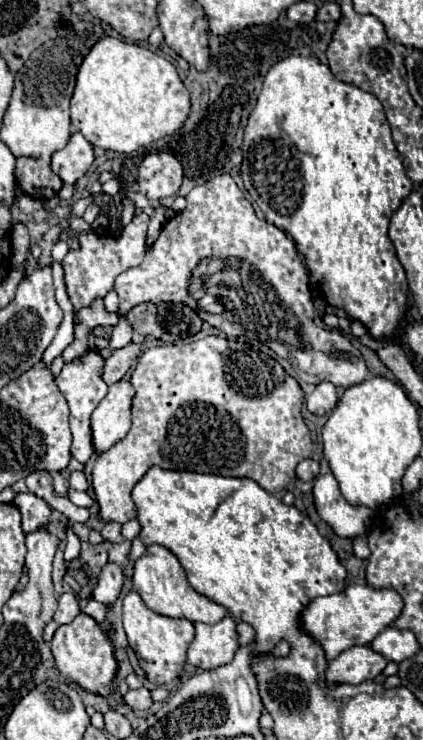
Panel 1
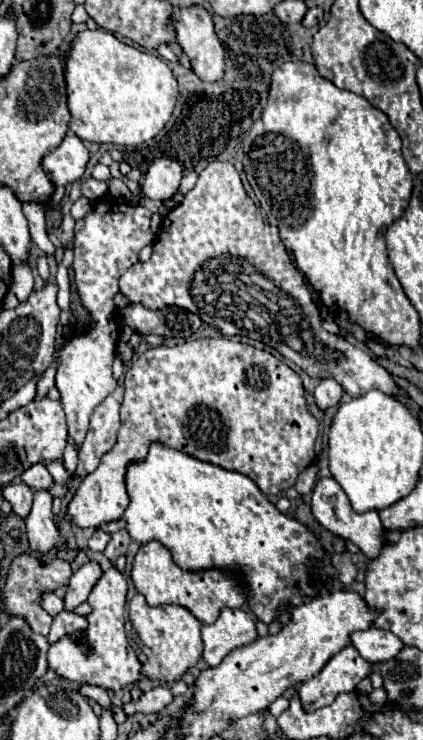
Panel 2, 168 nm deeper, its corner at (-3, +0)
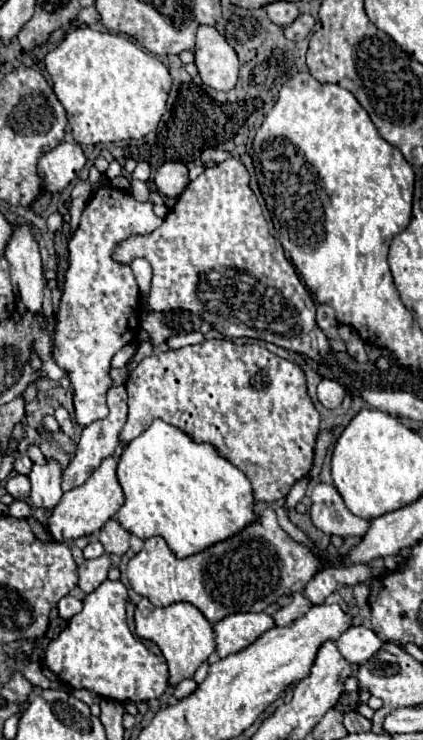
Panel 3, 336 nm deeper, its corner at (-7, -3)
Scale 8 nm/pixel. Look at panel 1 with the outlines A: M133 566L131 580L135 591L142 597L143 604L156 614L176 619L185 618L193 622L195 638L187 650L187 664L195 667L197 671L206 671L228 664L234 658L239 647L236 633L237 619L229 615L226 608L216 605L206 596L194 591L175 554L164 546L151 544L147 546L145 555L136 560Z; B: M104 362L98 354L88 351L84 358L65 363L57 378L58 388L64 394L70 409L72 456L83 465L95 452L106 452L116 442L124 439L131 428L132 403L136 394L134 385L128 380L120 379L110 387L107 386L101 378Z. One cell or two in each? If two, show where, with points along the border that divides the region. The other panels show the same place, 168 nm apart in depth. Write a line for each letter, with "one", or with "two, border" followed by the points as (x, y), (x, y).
A: two, border (228, 615), (226, 614), (215, 623), (203, 623), (201, 621), (193, 623)
B: two, border (109, 387), (91, 413), (91, 440), (95, 451)

